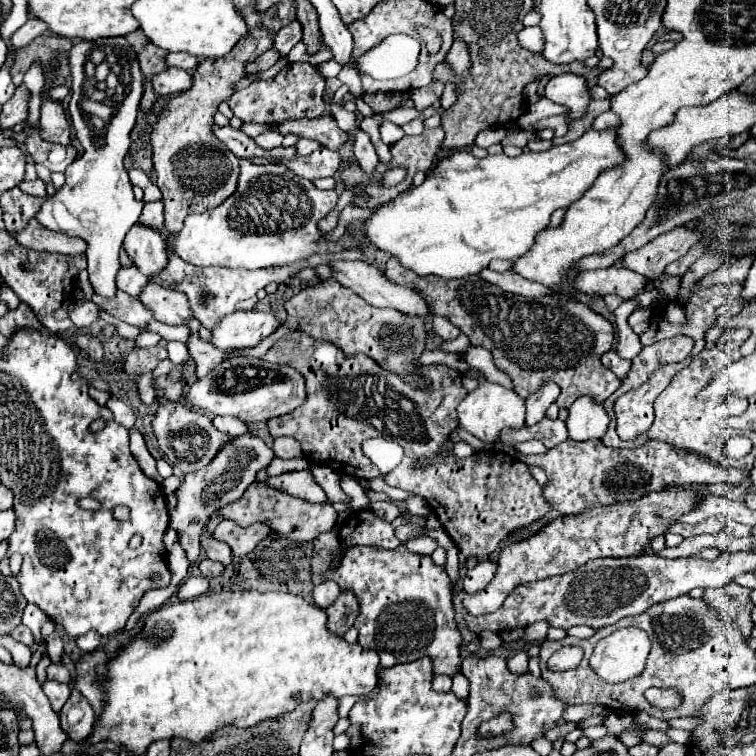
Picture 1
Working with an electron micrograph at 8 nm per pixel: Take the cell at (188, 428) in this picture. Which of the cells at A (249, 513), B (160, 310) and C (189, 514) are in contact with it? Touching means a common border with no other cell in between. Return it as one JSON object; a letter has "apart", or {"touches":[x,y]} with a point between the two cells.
{"A":"apart","B":"apart","C":{"touches":[212,459]}}

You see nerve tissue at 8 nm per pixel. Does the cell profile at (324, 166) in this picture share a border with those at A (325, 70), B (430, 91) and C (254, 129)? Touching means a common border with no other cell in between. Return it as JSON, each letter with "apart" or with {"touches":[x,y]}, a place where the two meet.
{"A":"apart","B":"apart","C":"apart"}

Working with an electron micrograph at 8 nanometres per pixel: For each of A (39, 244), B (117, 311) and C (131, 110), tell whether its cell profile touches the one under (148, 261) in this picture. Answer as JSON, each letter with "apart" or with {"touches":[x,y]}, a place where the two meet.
{"A":"apart","B":"apart","C":{"touches":[126,233]}}

